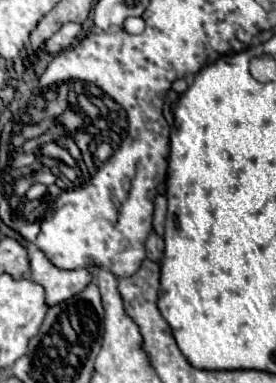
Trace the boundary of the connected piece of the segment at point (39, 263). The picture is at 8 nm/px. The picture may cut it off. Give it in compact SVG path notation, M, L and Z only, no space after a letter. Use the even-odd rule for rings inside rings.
M33 251L29 263L31 263L29 279L45 289L45 301L49 307L67 301L75 293L81 293L93 279L87 269L75 271L57 269L47 261L47 257L41 251Z

